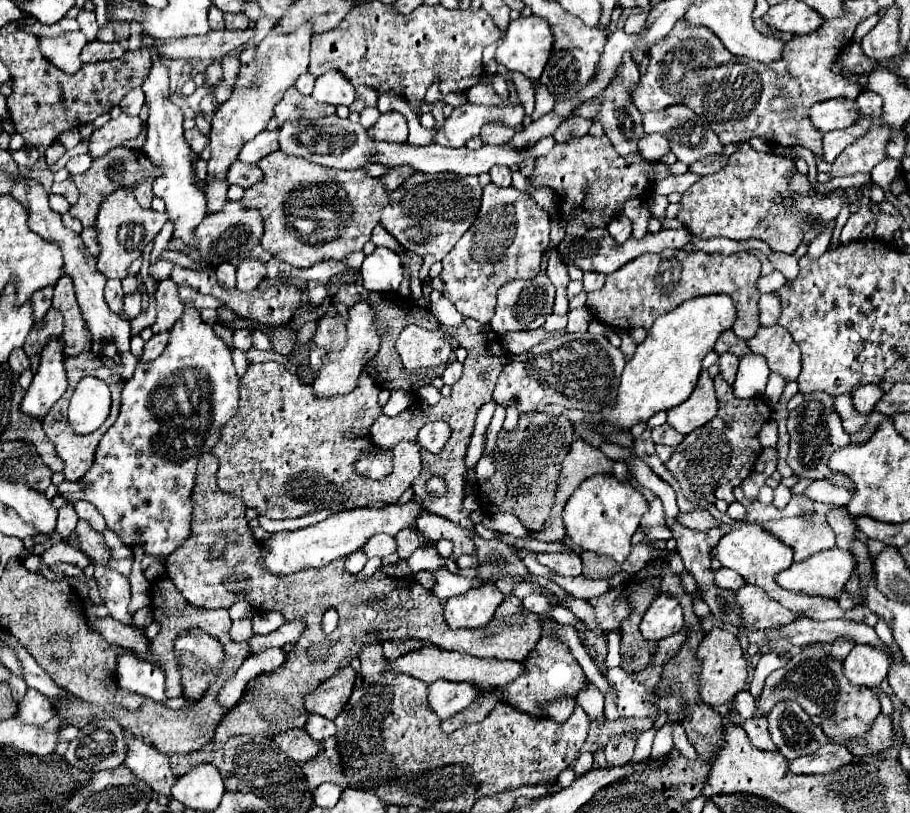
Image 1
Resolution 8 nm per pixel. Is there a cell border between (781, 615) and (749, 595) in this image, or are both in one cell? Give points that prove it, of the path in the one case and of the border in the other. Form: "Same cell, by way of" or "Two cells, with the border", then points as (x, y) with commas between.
Same cell, by way of (762, 612)

